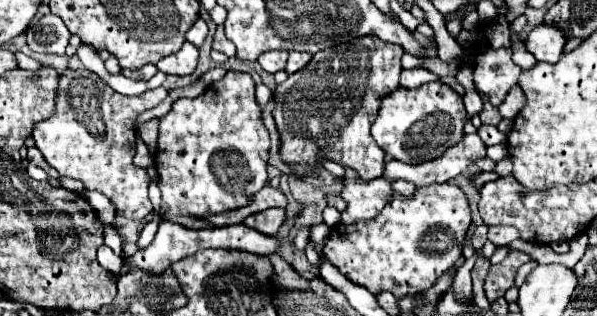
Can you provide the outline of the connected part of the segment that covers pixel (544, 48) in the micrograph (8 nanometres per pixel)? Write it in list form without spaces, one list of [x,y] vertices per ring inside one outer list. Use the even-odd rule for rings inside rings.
[[[540,24],[526,36],[526,50],[534,54],[540,62],[556,62],[562,56],[564,34],[556,26]]]

